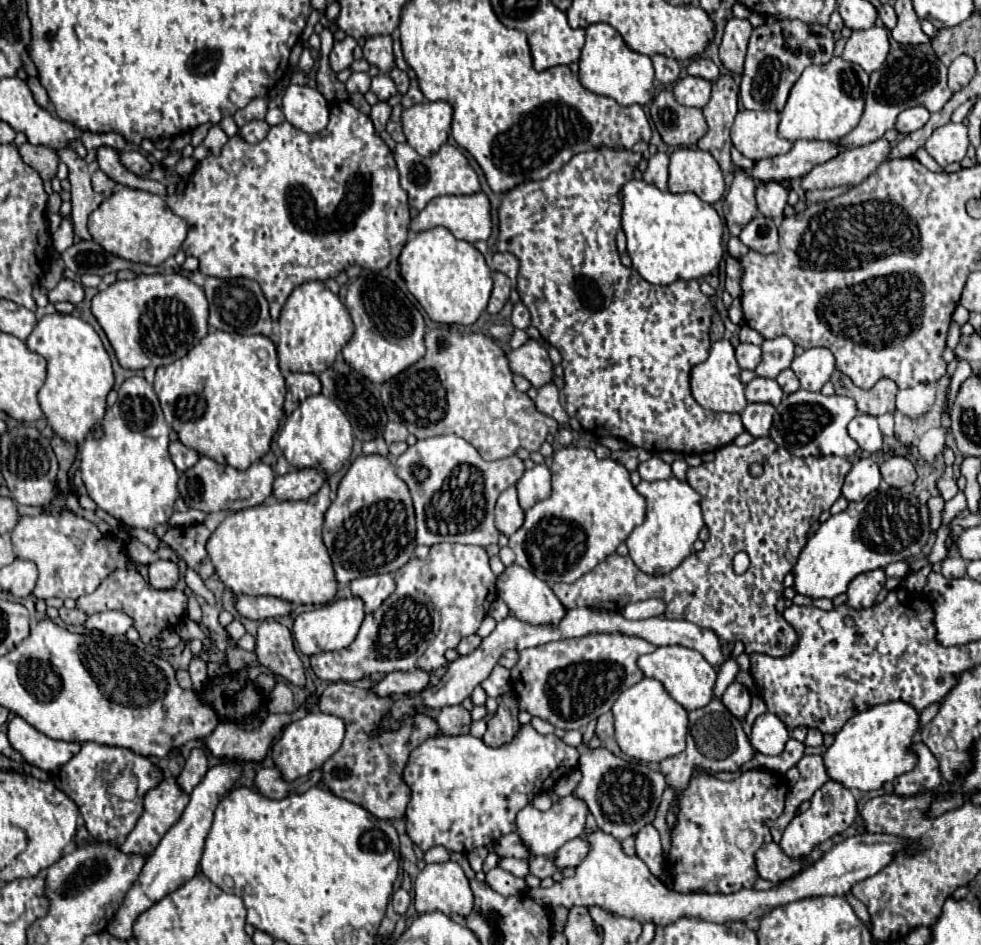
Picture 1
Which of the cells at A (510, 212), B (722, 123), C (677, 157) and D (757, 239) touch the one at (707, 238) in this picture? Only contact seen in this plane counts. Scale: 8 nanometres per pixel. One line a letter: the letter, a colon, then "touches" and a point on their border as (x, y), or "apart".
A: touches (660, 285)
B: apart
C: touches (690, 192)
D: apart

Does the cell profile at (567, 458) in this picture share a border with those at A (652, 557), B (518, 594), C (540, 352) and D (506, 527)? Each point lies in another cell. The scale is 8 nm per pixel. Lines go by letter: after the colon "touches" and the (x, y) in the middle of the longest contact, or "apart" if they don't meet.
A: touches (645, 510)
B: touches (533, 573)
C: apart
D: touches (520, 525)

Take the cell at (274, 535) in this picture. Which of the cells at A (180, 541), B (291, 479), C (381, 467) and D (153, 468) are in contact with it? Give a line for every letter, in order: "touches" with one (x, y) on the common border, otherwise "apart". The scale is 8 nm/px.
A: touches (208, 555)
B: touches (305, 498)
C: touches (326, 545)
D: apart

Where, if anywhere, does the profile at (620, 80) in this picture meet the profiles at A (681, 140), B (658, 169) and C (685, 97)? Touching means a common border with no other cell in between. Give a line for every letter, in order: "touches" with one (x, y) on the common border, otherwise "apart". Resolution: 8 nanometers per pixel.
A: touches (653, 96)
B: apart
C: apart

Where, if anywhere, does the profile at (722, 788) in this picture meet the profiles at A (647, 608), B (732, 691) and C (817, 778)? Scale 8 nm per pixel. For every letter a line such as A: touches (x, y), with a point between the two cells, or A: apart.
A: apart
B: apart
C: touches (777, 818)

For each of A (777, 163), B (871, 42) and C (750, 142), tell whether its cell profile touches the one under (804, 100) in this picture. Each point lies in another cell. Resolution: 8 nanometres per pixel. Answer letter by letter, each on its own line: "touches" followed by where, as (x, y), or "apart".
A: touches (815, 139)
B: touches (856, 64)
C: touches (777, 130)

